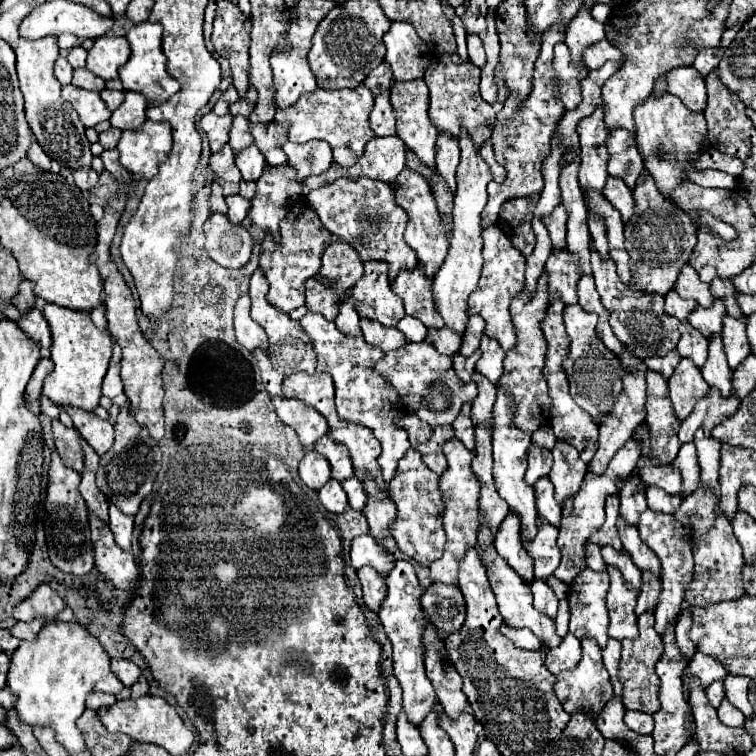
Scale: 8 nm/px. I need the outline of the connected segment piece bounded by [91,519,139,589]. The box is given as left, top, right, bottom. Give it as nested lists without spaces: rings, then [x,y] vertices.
[[[91,519],[91,541],[95,549],[95,567],[117,589],[127,589],[133,581],[137,581],[139,573],[131,551],[117,547],[109,525],[101,523],[101,519]]]

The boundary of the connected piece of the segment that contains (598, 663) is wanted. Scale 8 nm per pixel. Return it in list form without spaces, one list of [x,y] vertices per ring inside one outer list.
[[[581,639],[581,647],[583,647],[583,657],[577,663],[577,667],[569,669],[569,671],[561,671],[557,675],[555,693],[567,713],[581,711],[581,713],[589,715],[591,719],[597,719],[597,715],[601,713],[601,707],[613,697],[613,685],[611,685],[607,669],[603,667],[603,661],[601,661],[601,647],[597,647],[597,643],[593,643],[593,639]]]

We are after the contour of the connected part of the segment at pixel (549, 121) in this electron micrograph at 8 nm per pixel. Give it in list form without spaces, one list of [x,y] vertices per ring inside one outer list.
[[[560,24],[551,26],[549,31],[542,35],[542,44],[539,57],[535,61],[535,77],[533,77],[533,91],[527,99],[519,103],[518,94],[510,92],[502,109],[497,113],[491,139],[495,149],[495,161],[505,167],[507,178],[499,184],[488,184],[488,202],[483,210],[481,227],[489,227],[497,221],[499,209],[505,201],[515,197],[525,197],[531,193],[543,191],[543,175],[541,175],[541,163],[551,151],[551,137],[555,133],[555,125],[559,121],[559,115],[565,111],[561,107],[561,99],[553,95],[553,58],[554,47],[565,40],[565,28]]]

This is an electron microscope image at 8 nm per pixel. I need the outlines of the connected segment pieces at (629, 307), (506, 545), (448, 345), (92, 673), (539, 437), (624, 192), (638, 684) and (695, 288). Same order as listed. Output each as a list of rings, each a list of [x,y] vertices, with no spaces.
[[[593,251],[591,259],[591,269],[593,277],[597,279],[597,291],[601,295],[603,305],[611,313],[611,329],[617,335],[617,339],[631,349],[639,359],[647,357],[663,357],[671,349],[677,347],[679,341],[679,319],[669,317],[663,313],[663,297],[661,295],[643,295],[643,293],[633,293],[625,283],[615,273],[615,263],[613,259],[601,259],[597,251]]]
[[[509,513],[503,523],[501,529],[497,531],[497,539],[495,539],[495,549],[497,553],[507,561],[507,565],[517,571],[517,575],[521,575],[521,579],[525,579],[525,583],[533,583],[533,559],[529,559],[529,555],[525,553],[521,539],[519,539],[519,519],[517,515]]]
[[[449,327],[427,329],[427,337],[431,339],[431,345],[443,355],[453,355],[461,347],[461,335],[457,335],[457,331],[449,331]]]
[[[77,621],[47,623],[37,633],[37,639],[21,641],[11,655],[7,685],[17,693],[15,709],[19,719],[31,727],[51,727],[57,743],[61,743],[69,753],[83,751],[83,735],[75,721],[85,711],[85,697],[91,691],[116,695],[123,689],[123,683],[113,675],[109,661],[111,659],[101,643]]]
[[[541,427],[541,431],[537,431],[537,433],[533,433],[533,437],[531,437],[531,441],[533,441],[535,445],[539,445],[539,447],[545,447],[545,449],[553,449],[553,445],[555,445],[555,441],[557,441],[557,437],[553,435],[553,431],[551,431],[551,427]]]
[[[609,175],[609,177],[607,177],[607,183],[605,183],[603,195],[607,197],[607,201],[609,201],[617,211],[621,211],[623,221],[627,223],[629,217],[633,215],[633,195],[631,195],[631,189],[625,187],[625,183],[621,183],[621,179],[613,179],[613,177]]]
[[[645,611],[643,615],[637,617],[637,621],[639,621],[639,637],[623,639],[623,653],[621,653],[617,677],[623,685],[621,699],[625,703],[625,709],[653,715],[655,711],[659,711],[660,680],[655,673],[655,663],[661,657],[663,641],[661,641],[661,635],[657,635],[657,631],[653,629],[653,611]]]
[[[685,265],[681,267],[681,273],[679,273],[679,279],[675,283],[675,291],[683,297],[683,299],[693,299],[697,301],[699,305],[703,307],[709,307],[713,303],[713,295],[709,291],[709,285],[707,283],[701,283],[697,271],[693,271],[691,265]]]

